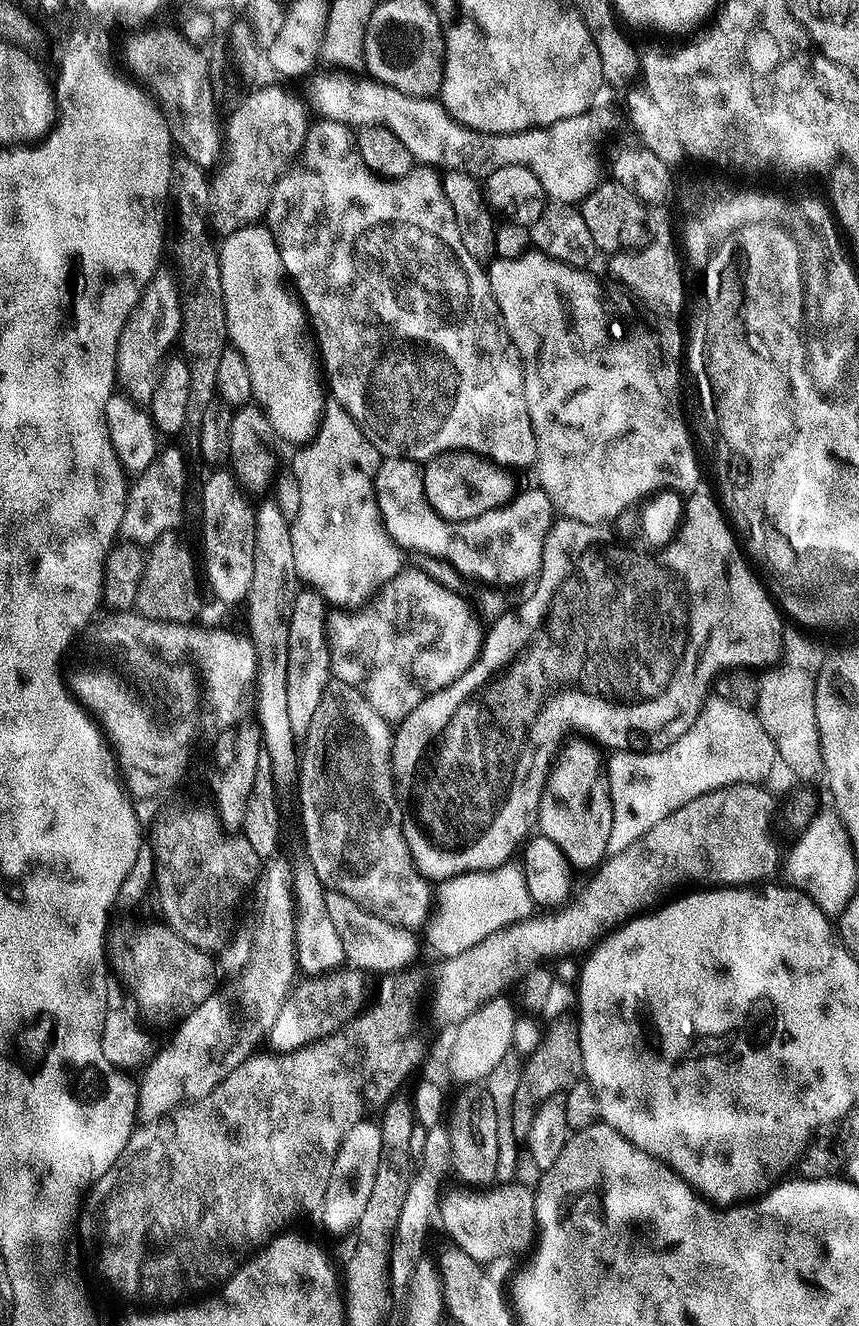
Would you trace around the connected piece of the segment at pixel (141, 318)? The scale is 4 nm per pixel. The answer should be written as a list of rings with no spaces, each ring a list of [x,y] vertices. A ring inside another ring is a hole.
[[[167,267],[147,277],[144,292],[122,326],[116,347],[116,383],[123,395],[135,402],[147,402],[154,394],[156,377],[169,353],[168,347],[180,338],[180,289]]]

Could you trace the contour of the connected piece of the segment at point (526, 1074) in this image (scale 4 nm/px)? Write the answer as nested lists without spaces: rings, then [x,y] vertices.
[[[565,1014],[551,1021],[543,1029],[538,1050],[530,1054],[524,1061],[524,1069],[516,1080],[516,1089],[512,1092],[512,1128],[520,1135],[527,1137],[530,1122],[534,1122],[534,1114],[546,1098],[567,1090],[584,1075],[582,1062],[582,1046],[580,1045],[580,1025],[571,1015]]]

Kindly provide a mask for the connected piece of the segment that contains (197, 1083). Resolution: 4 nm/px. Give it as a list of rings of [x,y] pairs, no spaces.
[[[273,858],[263,865],[260,878],[254,885],[255,895],[260,895],[260,917],[256,920],[256,929],[252,932],[252,949],[248,952],[248,961],[233,984],[221,987],[212,993],[202,1006],[198,1006],[190,1015],[175,1025],[176,1033],[168,1045],[161,1047],[143,1069],[144,1077],[138,1080],[136,1089],[136,1117],[140,1124],[155,1124],[167,1116],[173,1108],[185,1102],[191,1102],[210,1094],[226,1074],[230,1074],[242,1062],[257,1051],[256,1048],[269,1035],[278,1018],[283,1002],[288,998],[297,979],[296,963],[296,901],[292,899],[292,869],[281,858]]]

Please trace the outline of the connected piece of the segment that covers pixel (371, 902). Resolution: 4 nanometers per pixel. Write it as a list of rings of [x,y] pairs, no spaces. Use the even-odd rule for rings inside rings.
[[[332,678],[329,679],[328,684],[322,690],[322,698],[318,701],[318,706],[314,709],[314,718],[310,718],[310,730],[306,730],[306,738],[302,741],[302,751],[299,753],[299,781],[298,788],[300,788],[300,822],[304,826],[304,848],[306,859],[308,863],[314,866],[314,874],[318,874],[318,878],[324,883],[325,889],[337,892],[338,894],[346,894],[346,898],[350,898],[354,902],[358,902],[358,906],[366,912],[371,912],[373,916],[381,916],[384,920],[389,920],[392,923],[398,923],[403,928],[410,928],[413,930],[420,930],[425,927],[426,921],[430,915],[430,907],[434,902],[434,892],[430,887],[429,881],[424,879],[423,874],[416,868],[414,858],[410,854],[410,846],[406,846],[406,838],[402,830],[402,822],[404,821],[404,809],[400,807],[400,800],[396,797],[396,781],[392,779],[392,737],[394,735],[394,728],[389,721],[382,718],[382,714],[378,714],[378,710],[374,710],[374,706],[370,706],[370,702],[366,702],[366,698],[354,686],[350,686],[346,682]]]

